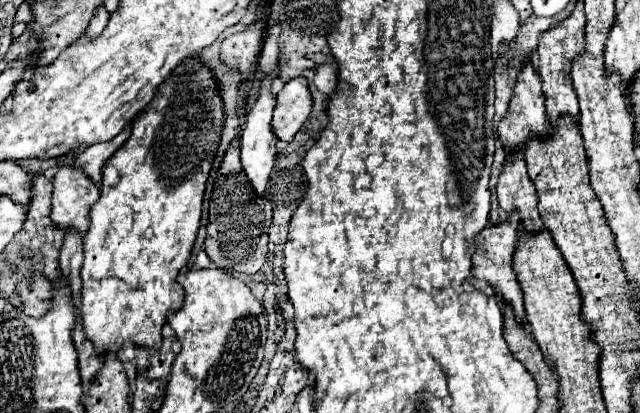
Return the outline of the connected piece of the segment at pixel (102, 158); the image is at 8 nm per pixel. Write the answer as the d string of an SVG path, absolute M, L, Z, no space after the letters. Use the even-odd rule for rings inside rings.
M125 127L117 137L113 137L111 141L103 141L103 143L95 143L95 145L89 145L79 157L77 157L77 167L85 169L87 177L91 177L95 183L99 183L101 179L101 169L105 165L105 161L129 139L131 135L131 129Z

